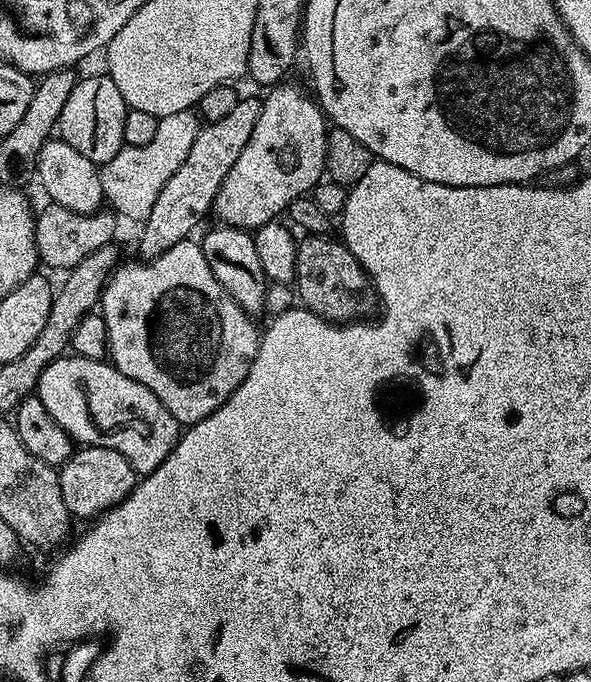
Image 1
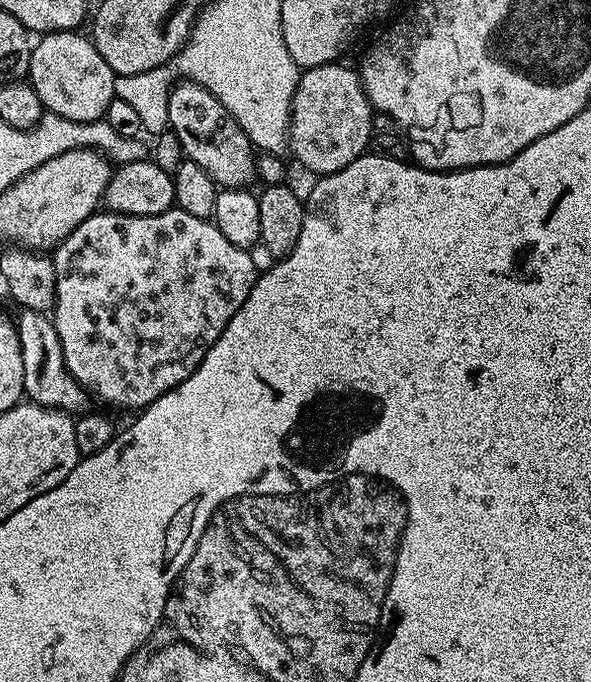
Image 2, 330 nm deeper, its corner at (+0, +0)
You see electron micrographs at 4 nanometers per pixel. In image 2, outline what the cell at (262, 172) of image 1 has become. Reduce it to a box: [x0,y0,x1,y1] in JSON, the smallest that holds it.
[288,62,374,174]

